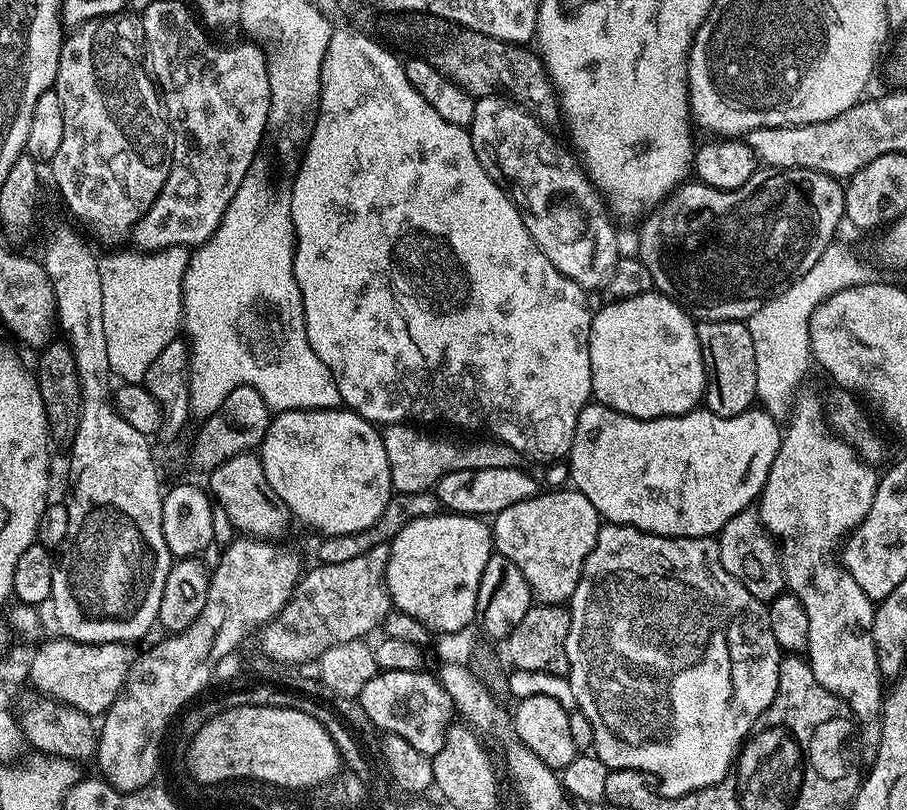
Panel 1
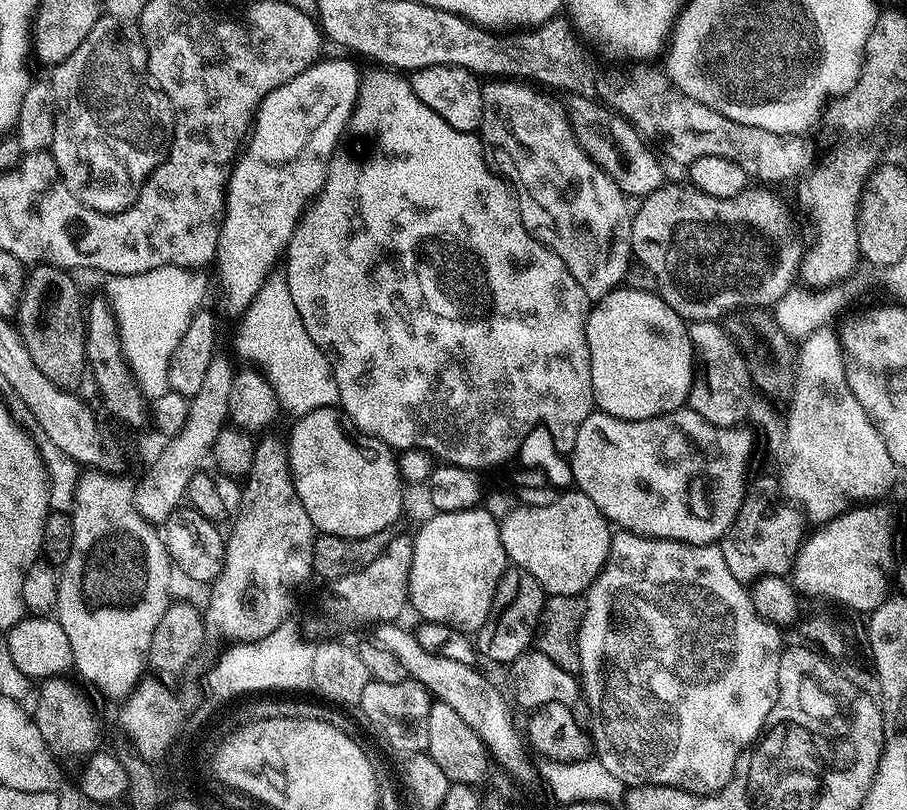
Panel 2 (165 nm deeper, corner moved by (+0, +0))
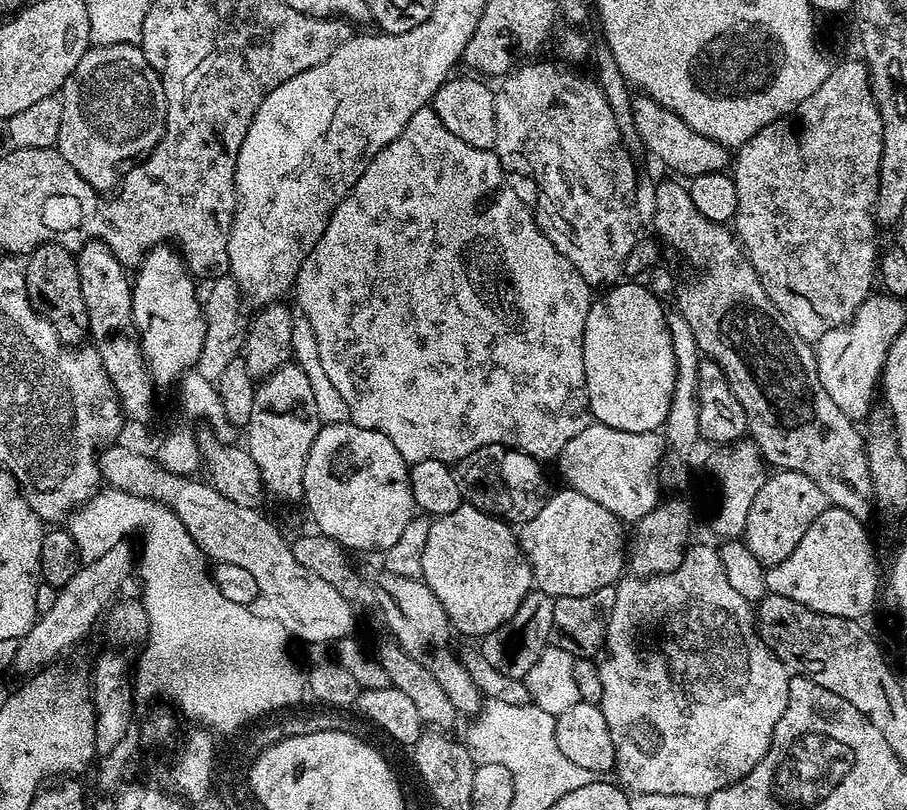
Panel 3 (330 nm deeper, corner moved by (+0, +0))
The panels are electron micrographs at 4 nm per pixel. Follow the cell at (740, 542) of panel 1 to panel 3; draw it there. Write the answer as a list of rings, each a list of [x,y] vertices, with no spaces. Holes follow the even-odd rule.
[[[783,470],[772,473],[754,495],[754,502],[750,505],[742,535],[742,541],[750,550],[750,554],[754,554],[754,558],[761,560],[765,566],[790,558],[798,542],[802,542],[806,530],[810,530],[818,514],[822,514],[830,504],[815,481],[806,474]]]

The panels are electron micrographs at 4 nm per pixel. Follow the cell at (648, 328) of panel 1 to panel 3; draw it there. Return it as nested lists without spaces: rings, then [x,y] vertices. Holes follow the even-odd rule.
[[[638,282],[617,283],[609,287],[604,297],[593,299],[584,331],[584,365],[588,405],[595,423],[627,432],[654,432],[663,429],[670,414],[670,402],[676,381],[674,346],[670,342],[666,308],[657,300],[651,287]]]

